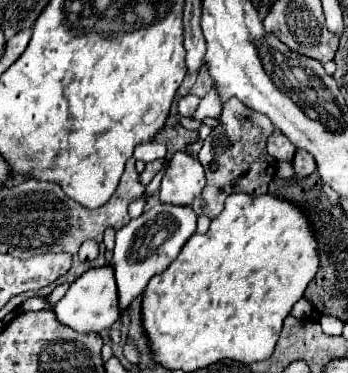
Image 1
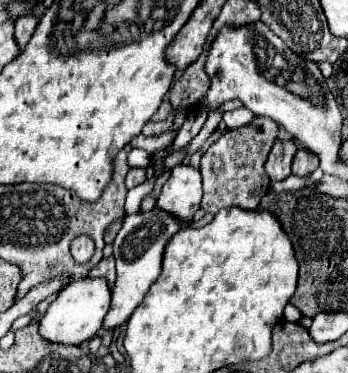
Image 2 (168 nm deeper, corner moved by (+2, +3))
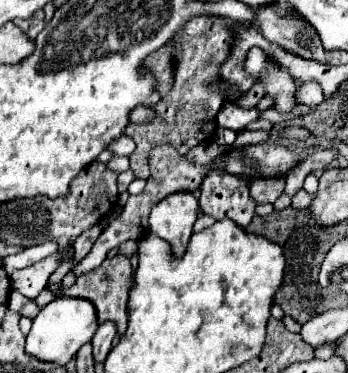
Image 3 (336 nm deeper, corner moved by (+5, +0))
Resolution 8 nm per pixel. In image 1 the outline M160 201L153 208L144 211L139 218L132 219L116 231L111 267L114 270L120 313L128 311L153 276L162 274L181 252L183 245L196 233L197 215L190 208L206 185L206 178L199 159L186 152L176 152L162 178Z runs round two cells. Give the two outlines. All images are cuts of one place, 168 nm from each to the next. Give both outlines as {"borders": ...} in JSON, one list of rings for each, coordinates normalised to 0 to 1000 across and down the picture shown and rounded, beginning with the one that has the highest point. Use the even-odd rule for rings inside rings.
{"borders":[[[[506,408],[466,477],[460,539],[506,552],[546,552],[592,496],[592,477],[572,426],[534,408]]],[[[454,542],[333,619],[319,716],[328,724],[345,839],[368,834],[440,740],[466,735],[520,676],[526,657],[563,625],[566,576],[546,552]]]]}

